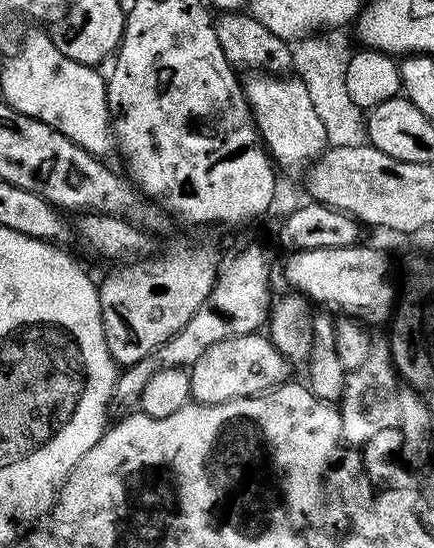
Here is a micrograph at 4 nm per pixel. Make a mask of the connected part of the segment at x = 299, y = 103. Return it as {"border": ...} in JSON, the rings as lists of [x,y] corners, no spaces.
{"border":[[[250,74],[250,77],[244,80],[244,91],[246,101],[250,103],[250,110],[254,113],[254,123],[258,125],[262,143],[266,145],[275,165],[279,169],[298,168],[298,170],[302,170],[317,160],[327,149],[325,128],[319,115],[316,114],[305,81],[302,78],[284,79],[288,78],[279,78],[274,74]]]}

